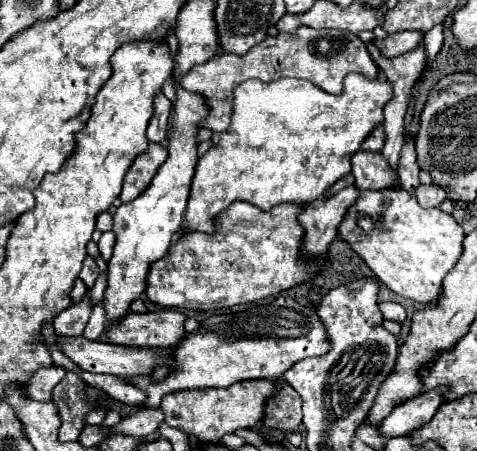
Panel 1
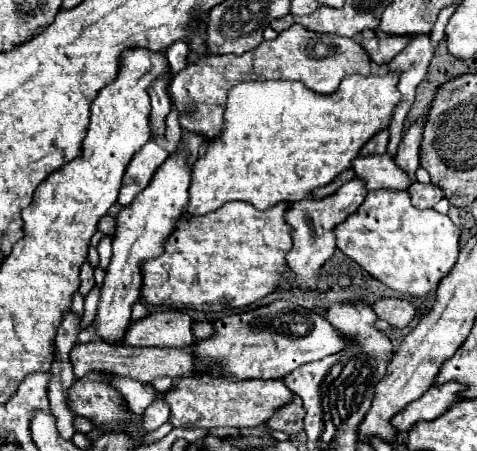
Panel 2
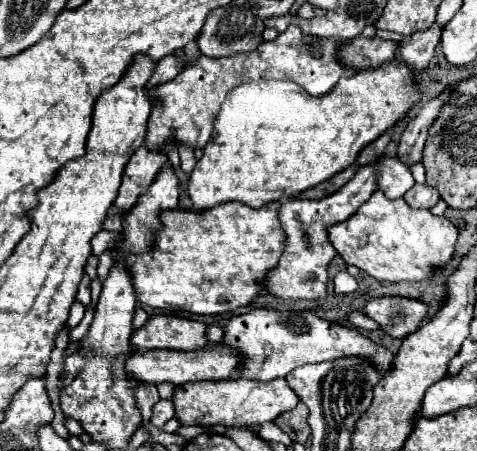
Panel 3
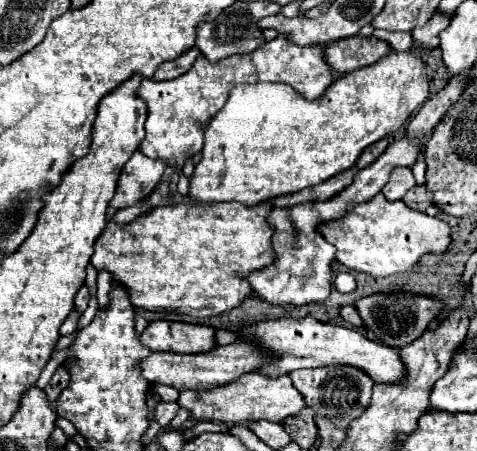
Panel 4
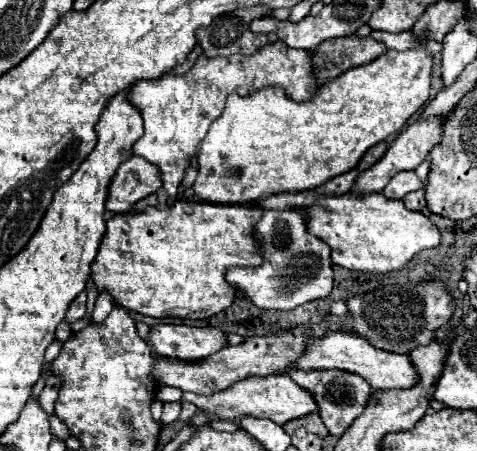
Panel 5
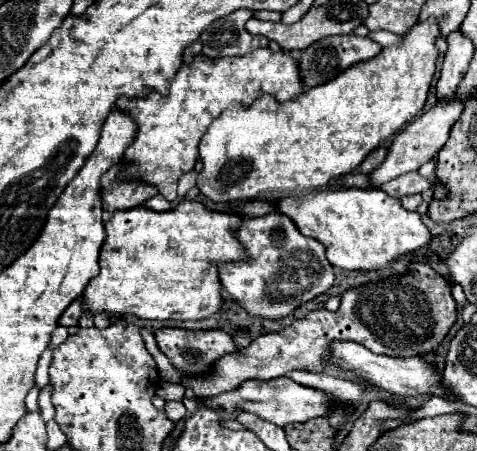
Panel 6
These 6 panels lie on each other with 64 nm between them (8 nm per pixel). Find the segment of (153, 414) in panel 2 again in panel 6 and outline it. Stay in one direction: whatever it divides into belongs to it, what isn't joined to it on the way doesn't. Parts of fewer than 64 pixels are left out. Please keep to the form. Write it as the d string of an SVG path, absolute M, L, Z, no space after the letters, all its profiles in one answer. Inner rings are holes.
M166 402L164 410L166 410L168 420L172 420L172 422L178 422L180 418L186 416L186 408L184 408L182 402Z

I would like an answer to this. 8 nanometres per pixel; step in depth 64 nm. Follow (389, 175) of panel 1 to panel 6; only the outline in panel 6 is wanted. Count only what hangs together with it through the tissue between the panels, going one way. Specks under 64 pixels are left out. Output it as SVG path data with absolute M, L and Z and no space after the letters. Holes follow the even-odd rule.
M406 172L406 174L402 174L402 176L398 176L398 178L390 180L390 182L386 182L382 186L382 190L388 196L392 196L392 198L404 198L404 196L416 194L416 192L428 196L430 190L432 190L432 182L426 180L426 178L422 178L418 172Z

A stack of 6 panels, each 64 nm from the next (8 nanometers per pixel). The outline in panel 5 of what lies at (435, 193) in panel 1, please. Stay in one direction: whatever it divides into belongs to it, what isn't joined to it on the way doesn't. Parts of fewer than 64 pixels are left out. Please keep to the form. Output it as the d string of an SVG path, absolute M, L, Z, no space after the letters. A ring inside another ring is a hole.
M420 190L420 192L412 192L412 194L404 196L404 204L406 204L408 210L422 210L422 208L426 208L424 190Z

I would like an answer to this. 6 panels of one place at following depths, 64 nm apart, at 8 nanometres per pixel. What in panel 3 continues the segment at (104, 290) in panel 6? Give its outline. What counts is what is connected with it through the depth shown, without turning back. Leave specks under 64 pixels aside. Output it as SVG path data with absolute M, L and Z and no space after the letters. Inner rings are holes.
M240 202L218 204L206 212L192 210L170 210L164 212L164 230L158 232L154 250L140 256L128 256L128 268L134 278L134 288L140 304L152 308L180 308L192 314L222 314L236 308L248 306L256 296L264 292L264 282L268 270L276 268L286 236L278 220L280 202L266 204L262 208L250 208ZM100 230L100 232L92 238L92 252L94 252L96 256L100 256L104 250L114 250L118 240L120 240L120 234Z

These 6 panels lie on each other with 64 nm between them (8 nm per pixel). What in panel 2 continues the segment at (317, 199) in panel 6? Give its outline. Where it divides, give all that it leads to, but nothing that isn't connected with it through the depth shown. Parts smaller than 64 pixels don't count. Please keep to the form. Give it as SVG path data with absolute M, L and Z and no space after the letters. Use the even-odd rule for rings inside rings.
M384 190L368 192L360 208L354 214L350 214L342 224L338 224L334 228L334 234L336 234L336 246L354 262L358 262L364 270L368 270L374 278L378 278L392 290L418 298L426 298L426 294L436 292L438 282L454 268L460 250L458 248L460 228L448 216L442 216L436 210L414 208L408 192L384 192Z

